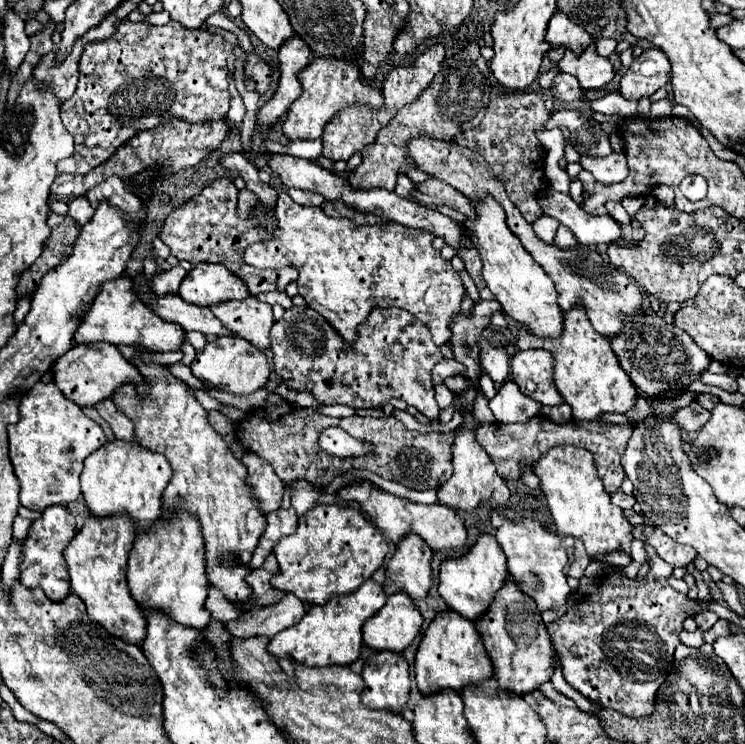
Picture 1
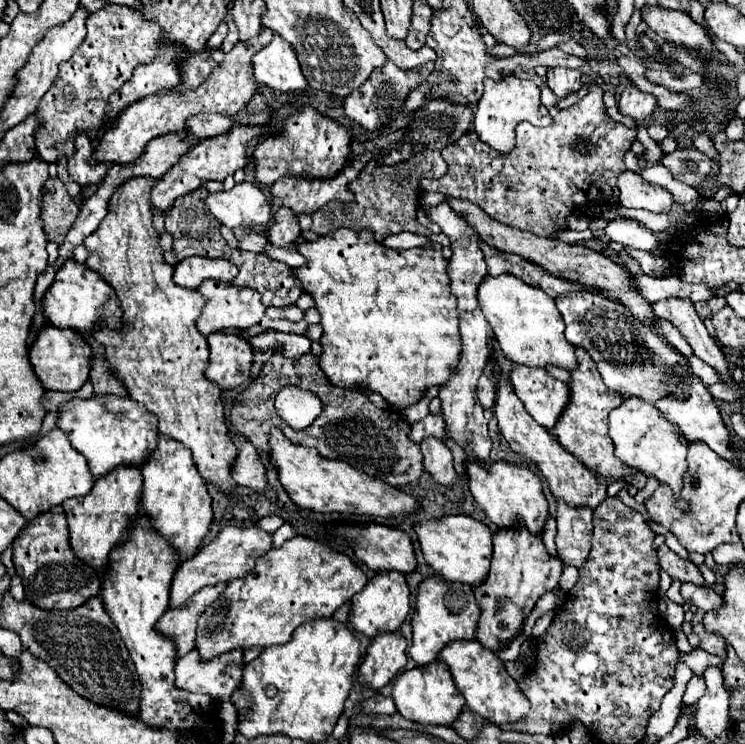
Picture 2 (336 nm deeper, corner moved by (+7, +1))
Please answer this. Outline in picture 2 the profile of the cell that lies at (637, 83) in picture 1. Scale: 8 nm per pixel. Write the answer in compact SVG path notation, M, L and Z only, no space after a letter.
M636 85L626 87L626 89L622 91L622 95L620 95L620 101L618 101L620 113L622 113L622 115L628 115L628 117L632 117L632 119L636 119L636 121L646 119L646 117L652 113L654 107L656 107L654 95L640 91Z

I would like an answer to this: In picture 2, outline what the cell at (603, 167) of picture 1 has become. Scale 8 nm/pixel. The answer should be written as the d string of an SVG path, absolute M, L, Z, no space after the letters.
M624 171L618 179L620 189L620 205L634 207L634 209L646 209L652 213L668 213L672 209L672 195L654 183L648 183L642 179L636 171Z

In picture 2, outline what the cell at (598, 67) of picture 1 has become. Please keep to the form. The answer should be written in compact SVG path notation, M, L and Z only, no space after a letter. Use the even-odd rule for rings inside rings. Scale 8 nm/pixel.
M590 81L588 93L578 103L562 109L549 126L534 127L530 123L520 123L516 127L516 145L508 155L492 151L492 147L480 141L474 131L464 133L456 143L444 147L444 151L441 151L442 157L448 163L448 173L440 179L420 179L422 191L438 191L442 195L468 199L474 205L482 207L492 219L522 231L530 231L540 237L552 237L554 233L564 229L566 217L574 211L588 213L604 205L616 205L618 203L616 177L626 169L622 157L634 143L636 129L626 129L622 123L608 121L608 117L604 115L602 95L604 95L602 87ZM578 139L588 139L594 145L594 149L586 157L572 149L572 143Z

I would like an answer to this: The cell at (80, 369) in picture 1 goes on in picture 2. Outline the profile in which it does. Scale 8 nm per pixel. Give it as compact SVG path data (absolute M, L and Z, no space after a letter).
M48 325L46 329L42 329L34 341L34 345L30 347L30 363L32 369L36 373L36 377L40 379L40 383L46 389L54 389L54 391L76 391L80 389L90 373L90 361L88 357L92 355L90 345L86 343L86 339L82 335L78 335L72 329L58 329Z

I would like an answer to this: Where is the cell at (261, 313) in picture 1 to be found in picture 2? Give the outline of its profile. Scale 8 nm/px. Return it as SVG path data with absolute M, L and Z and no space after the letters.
M206 279L204 283L200 283L198 293L208 301L196 323L198 331L202 335L210 335L220 329L248 329L248 327L260 323L260 319L264 317L264 311L266 311L266 307L260 303L260 295L248 287L236 287L232 283L220 283L220 281Z

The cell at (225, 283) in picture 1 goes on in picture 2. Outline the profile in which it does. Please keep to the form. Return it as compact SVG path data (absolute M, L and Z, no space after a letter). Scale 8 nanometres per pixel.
M188 257L174 267L174 283L182 287L198 287L204 279L232 281L238 269L228 259L208 259L208 257Z

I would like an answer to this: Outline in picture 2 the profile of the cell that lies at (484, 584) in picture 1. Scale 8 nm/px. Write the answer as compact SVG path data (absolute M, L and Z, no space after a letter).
M448 515L436 521L422 521L416 525L416 533L424 559L436 575L472 587L484 583L492 561L492 533L486 523L468 515Z

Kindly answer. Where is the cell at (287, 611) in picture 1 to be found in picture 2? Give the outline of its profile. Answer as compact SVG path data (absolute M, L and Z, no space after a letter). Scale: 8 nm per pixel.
M192 649L176 663L176 685L186 691L204 691L218 701L230 699L236 685L242 681L244 653L226 651L216 659L204 663Z

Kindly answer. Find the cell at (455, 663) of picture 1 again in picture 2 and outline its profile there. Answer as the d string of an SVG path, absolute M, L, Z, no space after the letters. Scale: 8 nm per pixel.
M432 577L420 583L416 597L416 611L412 615L412 647L410 657L416 665L428 665L438 659L440 651L452 641L472 641L478 625L480 609L474 601L474 593L470 585L444 581L440 577Z

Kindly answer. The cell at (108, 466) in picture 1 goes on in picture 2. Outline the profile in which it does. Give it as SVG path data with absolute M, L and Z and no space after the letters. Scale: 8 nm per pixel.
M92 397L92 399L76 399L60 405L58 427L68 435L72 447L76 447L86 459L90 473L94 479L108 475L116 467L140 467L152 455L158 445L158 419L140 403L128 397Z

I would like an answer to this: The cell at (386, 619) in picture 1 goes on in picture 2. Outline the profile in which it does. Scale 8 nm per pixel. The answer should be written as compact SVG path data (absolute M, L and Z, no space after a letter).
M384 571L384 573L376 573L366 583L364 591L360 591L360 595L356 595L356 599L352 599L348 623L360 633L364 633L368 637L376 637L380 633L400 631L408 613L410 613L410 589L406 585L406 577L398 571Z

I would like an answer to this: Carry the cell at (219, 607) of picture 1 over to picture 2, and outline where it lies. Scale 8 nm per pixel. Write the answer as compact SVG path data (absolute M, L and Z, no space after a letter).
M218 583L214 587L204 587L202 591L194 593L184 605L168 609L156 623L156 629L176 643L178 657L186 655L194 647L196 627L198 627L196 621L204 613L204 607L212 605L212 601L216 601L220 597L224 587L226 587L226 583Z

